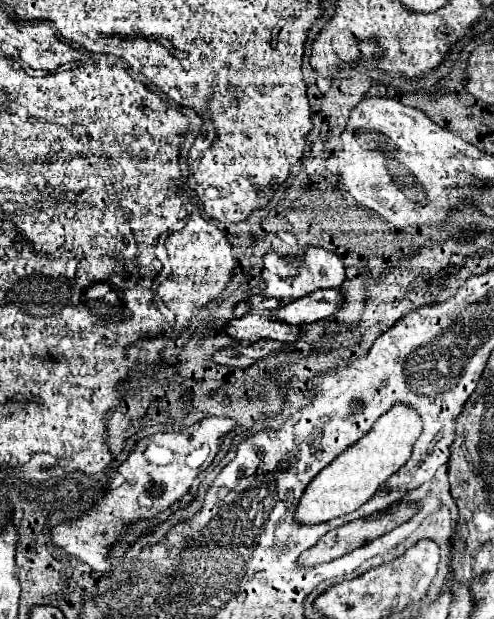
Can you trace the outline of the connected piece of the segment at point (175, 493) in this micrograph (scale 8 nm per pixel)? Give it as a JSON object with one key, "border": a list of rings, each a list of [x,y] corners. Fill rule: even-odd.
{"border":[[[207,417],[201,423],[189,427],[189,431],[157,433],[141,439],[129,459],[117,468],[103,497],[75,521],[65,521],[53,529],[53,541],[67,549],[73,557],[87,563],[93,571],[103,577],[113,575],[113,567],[107,561],[109,547],[119,543],[123,527],[137,519],[157,519],[157,515],[169,509],[173,503],[181,501],[195,477],[206,469],[219,451],[221,439],[237,427],[235,419]]]}

